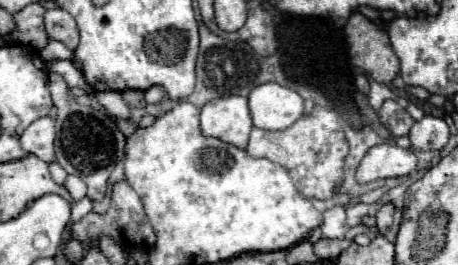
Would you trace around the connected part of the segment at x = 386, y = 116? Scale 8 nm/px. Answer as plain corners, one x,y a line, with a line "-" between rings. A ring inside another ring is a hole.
386,100
386,102
382,104
382,108
378,110
378,114
380,114
382,126
384,126
394,138
406,136
406,134
410,132
412,124
414,124
412,116
410,116
410,114
404,110
404,106
400,106
396,100

